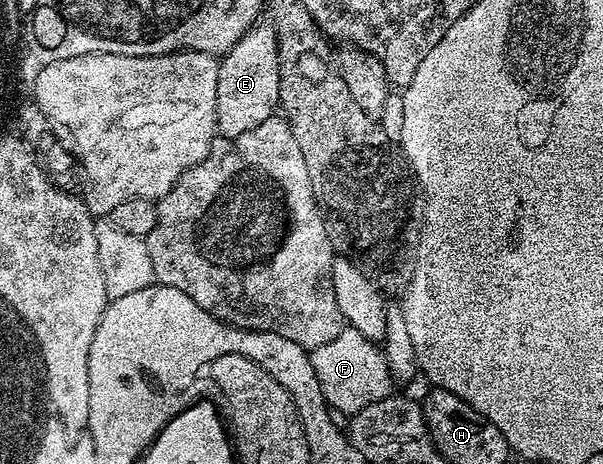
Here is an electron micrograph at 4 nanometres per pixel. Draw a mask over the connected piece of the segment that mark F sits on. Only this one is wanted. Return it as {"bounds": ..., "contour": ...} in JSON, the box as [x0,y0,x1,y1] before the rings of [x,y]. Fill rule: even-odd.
{"bounds":[309,326,393,416],"contour":[[[344,326],[333,341],[310,348],[309,354],[313,361],[313,373],[317,373],[327,406],[340,416],[356,415],[365,409],[365,405],[373,405],[373,401],[381,401],[386,395],[392,394],[393,380],[382,350],[357,329]]]}

